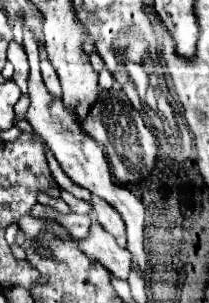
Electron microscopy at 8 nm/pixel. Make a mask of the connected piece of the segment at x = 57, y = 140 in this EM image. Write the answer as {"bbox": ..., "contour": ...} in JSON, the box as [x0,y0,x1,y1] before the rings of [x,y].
{"bbox":[24,34,148,270],"contour":[[[28,34],[24,38],[24,50],[26,50],[28,62],[30,62],[28,96],[32,100],[30,108],[28,108],[28,114],[26,114],[26,120],[46,140],[46,144],[50,146],[50,150],[54,152],[56,160],[58,160],[58,164],[72,178],[74,184],[90,190],[94,196],[106,200],[112,208],[116,208],[122,214],[122,218],[126,222],[126,232],[128,232],[128,250],[132,252],[132,258],[140,266],[140,270],[146,270],[148,254],[144,252],[144,204],[126,186],[116,182],[116,178],[110,172],[110,164],[106,160],[106,154],[104,154],[102,146],[94,138],[90,138],[82,130],[82,126],[78,126],[78,122],[74,122],[68,108],[64,108],[62,100],[50,100],[50,94],[46,92],[46,86],[42,84],[40,60],[38,60],[38,42],[34,40],[34,36]]]}

